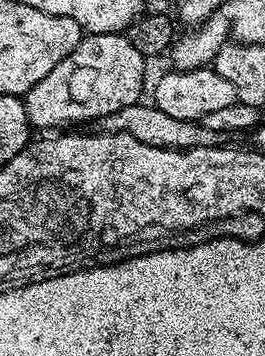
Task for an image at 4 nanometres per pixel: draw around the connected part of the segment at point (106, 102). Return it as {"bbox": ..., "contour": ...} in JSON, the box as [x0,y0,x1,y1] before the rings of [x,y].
{"bbox":[24,34,148,129],"contour":[[[87,34],[80,41],[80,45],[76,45],[76,49],[68,53],[68,57],[64,57],[64,61],[60,61],[60,65],[56,65],[56,69],[48,73],[48,77],[44,77],[44,81],[36,81],[36,85],[28,89],[24,102],[31,128],[66,129],[69,128],[66,127],[69,123],[90,123],[93,119],[101,121],[120,109],[128,109],[143,98],[142,86],[146,83],[146,63],[148,63],[147,56],[132,46],[132,41],[128,41],[125,34]]]}

